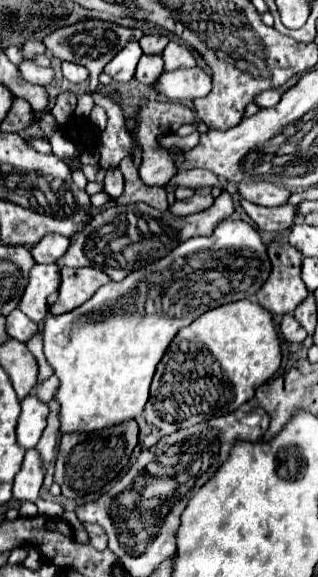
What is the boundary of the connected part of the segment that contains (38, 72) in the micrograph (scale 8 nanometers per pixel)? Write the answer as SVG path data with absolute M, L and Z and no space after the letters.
M22 62L22 66L18 66L20 70L20 76L30 82L30 84L38 84L38 86L44 86L48 84L52 78L54 78L54 70L52 68L42 68L42 66L36 66L34 62Z

